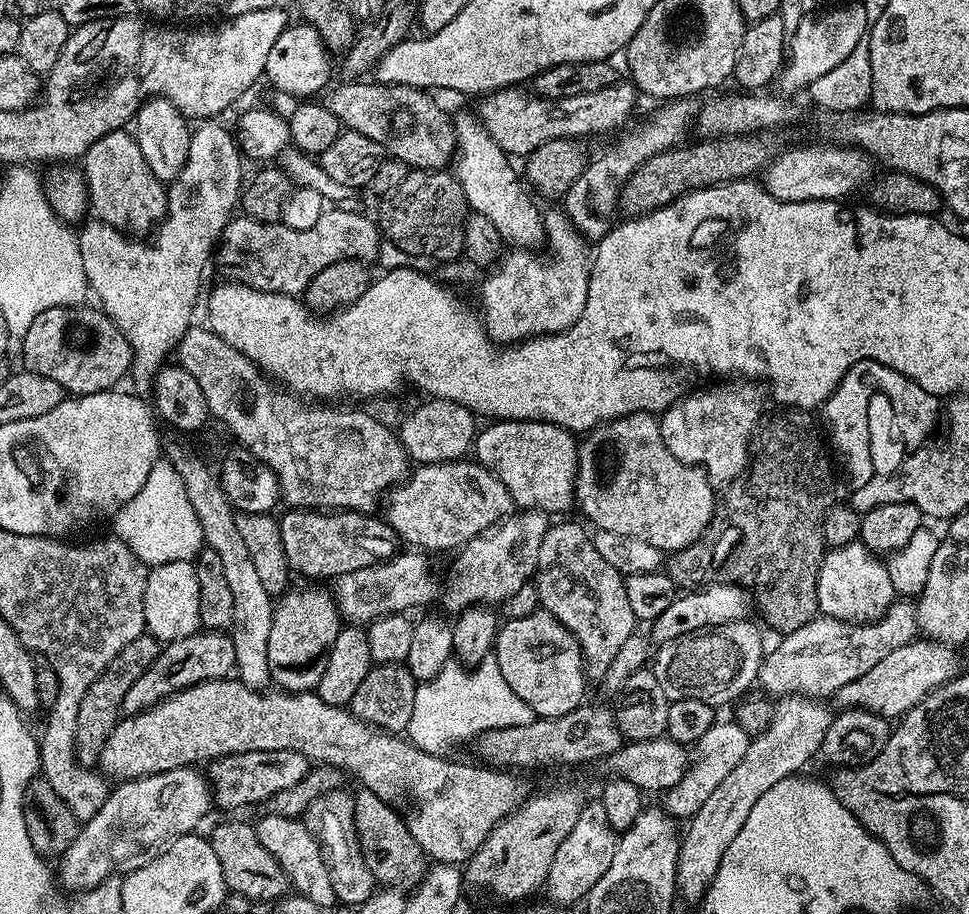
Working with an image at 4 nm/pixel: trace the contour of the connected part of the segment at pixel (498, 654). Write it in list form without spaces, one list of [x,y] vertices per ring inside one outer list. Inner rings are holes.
[[[539,608],[526,618],[507,619],[497,629],[494,659],[499,669],[502,670],[506,684],[534,710],[537,717],[561,717],[562,714],[580,707],[585,699],[584,688],[588,686],[588,680],[577,639],[561,626],[556,616],[544,609]]]

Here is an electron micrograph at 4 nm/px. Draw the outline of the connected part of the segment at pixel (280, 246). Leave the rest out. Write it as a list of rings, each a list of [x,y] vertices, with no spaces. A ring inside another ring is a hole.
[[[332,206],[310,226],[310,230],[290,230],[284,223],[264,224],[260,220],[240,214],[229,220],[224,227],[224,235],[218,245],[218,260],[224,267],[229,281],[245,284],[263,292],[281,292],[287,296],[299,297],[310,286],[314,274],[326,270],[326,266],[334,266],[334,262],[343,260],[362,260],[372,262],[380,255],[382,233],[379,223],[360,212],[351,212],[348,206]]]

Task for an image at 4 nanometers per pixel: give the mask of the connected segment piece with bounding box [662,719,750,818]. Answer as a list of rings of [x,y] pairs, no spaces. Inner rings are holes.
[[[721,719],[698,742],[694,745],[694,755],[691,757],[686,774],[673,788],[668,789],[662,796],[662,807],[669,816],[673,818],[691,818],[695,812],[702,806],[706,798],[717,789],[722,778],[737,766],[738,762],[746,755],[746,750],[750,737],[742,726],[738,726],[731,719]]]

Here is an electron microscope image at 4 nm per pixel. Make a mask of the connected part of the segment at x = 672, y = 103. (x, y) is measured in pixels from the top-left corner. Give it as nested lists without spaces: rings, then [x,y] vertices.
[[[672,99],[657,105],[652,120],[628,132],[617,144],[612,144],[597,160],[589,159],[574,186],[562,198],[563,211],[568,213],[570,222],[589,242],[599,242],[612,231],[620,212],[620,195],[624,184],[644,162],[666,150],[683,145],[689,139],[688,131],[698,120],[698,106],[693,99]]]

